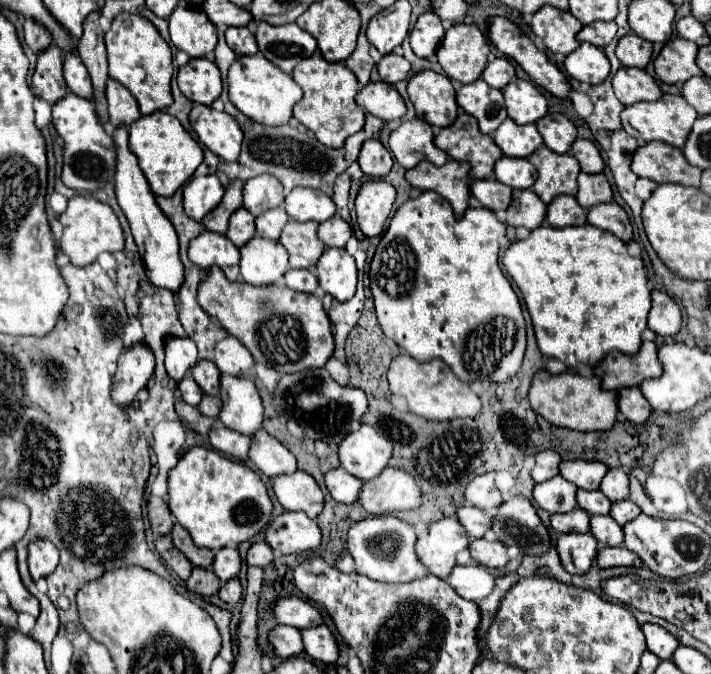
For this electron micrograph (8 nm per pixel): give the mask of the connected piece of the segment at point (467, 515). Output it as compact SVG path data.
M475 506L457 508L457 520L463 524L471 538L481 538L491 528L491 516Z

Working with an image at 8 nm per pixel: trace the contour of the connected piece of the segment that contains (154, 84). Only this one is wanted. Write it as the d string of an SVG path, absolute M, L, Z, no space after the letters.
M119 14L111 22L111 30L105 34L105 46L109 54L109 76L121 82L135 96L143 116L165 110L173 102L173 54L169 44L161 38L157 28L149 20L139 14Z

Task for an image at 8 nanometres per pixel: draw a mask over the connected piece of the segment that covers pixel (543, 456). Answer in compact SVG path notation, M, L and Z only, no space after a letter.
M553 450L539 452L535 456L535 468L531 470L531 478L535 482L545 482L559 474L559 464L561 464L561 456L557 452Z

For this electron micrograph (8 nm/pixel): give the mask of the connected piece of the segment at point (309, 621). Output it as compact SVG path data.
M285 596L285 600L277 600L277 604L273 604L273 616L277 624L287 624L301 630L323 624L319 610L297 596Z

